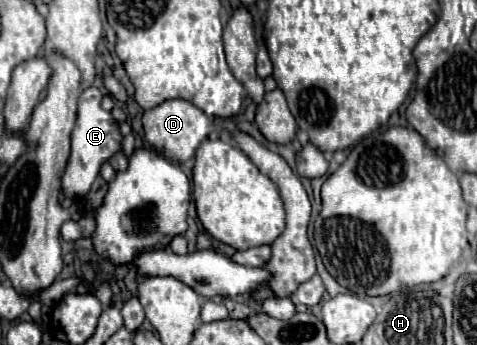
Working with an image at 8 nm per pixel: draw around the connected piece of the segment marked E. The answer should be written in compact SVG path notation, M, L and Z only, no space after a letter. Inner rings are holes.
M97 87L85 89L79 97L77 123L71 133L71 157L69 157L67 169L63 173L63 183L61 183L61 189L63 189L65 197L69 197L69 199L83 199L89 193L91 183L99 175L101 165L105 161L109 161L117 151L121 151L123 135L119 131L119 125L111 117L111 113L101 107L101 97L103 97L103 93Z

